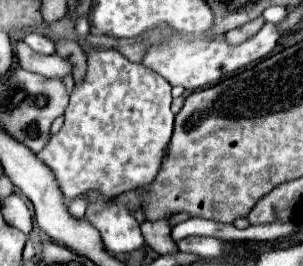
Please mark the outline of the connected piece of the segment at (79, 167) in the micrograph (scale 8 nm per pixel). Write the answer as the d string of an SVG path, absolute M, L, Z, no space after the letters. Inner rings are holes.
M90 50L88 52L88 72L80 86L74 86L70 104L64 112L64 126L58 134L52 136L48 146L38 154L46 162L64 192L66 198L76 198L88 190L96 190L106 198L116 198L122 192L150 184L162 164L164 150L172 138L174 114L170 110L172 86L158 72L146 68L144 64L134 64L126 60L116 50Z

